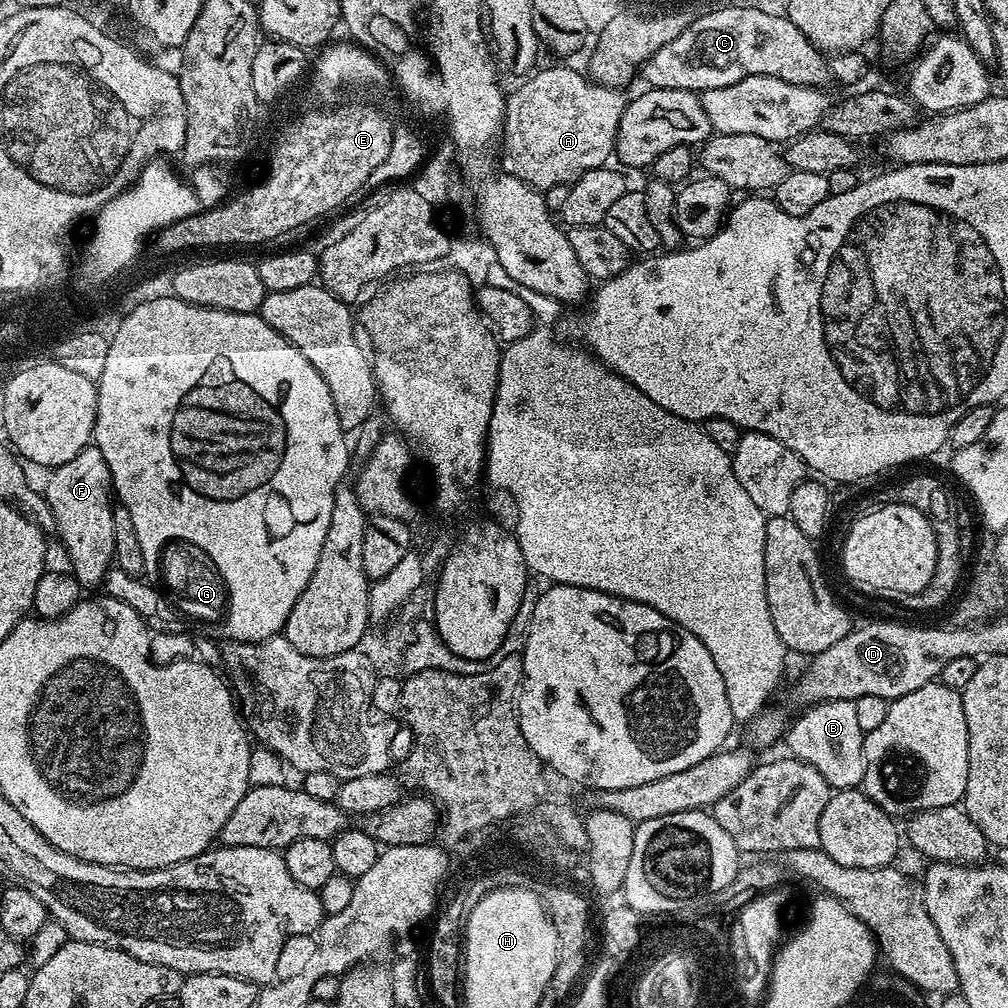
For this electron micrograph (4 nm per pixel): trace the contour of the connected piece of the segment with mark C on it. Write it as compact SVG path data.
M716 8L705 16L697 15L692 24L674 38L674 42L666 42L666 46L659 48L645 62L642 80L643 76L648 88L681 88L699 94L718 86L734 86L734 82L742 82L742 78L747 76L782 78L782 82L798 86L824 88L832 80L832 71L828 69L828 60L820 49L810 43L794 22L790 22L788 15L763 12L760 8Z

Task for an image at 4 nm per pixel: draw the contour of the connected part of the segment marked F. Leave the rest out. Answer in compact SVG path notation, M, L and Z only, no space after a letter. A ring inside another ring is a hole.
M94 446L84 448L70 462L51 469L42 495L54 514L55 533L60 534L64 552L68 555L70 571L82 586L100 584L114 561L114 493L110 466L102 458L102 450Z

